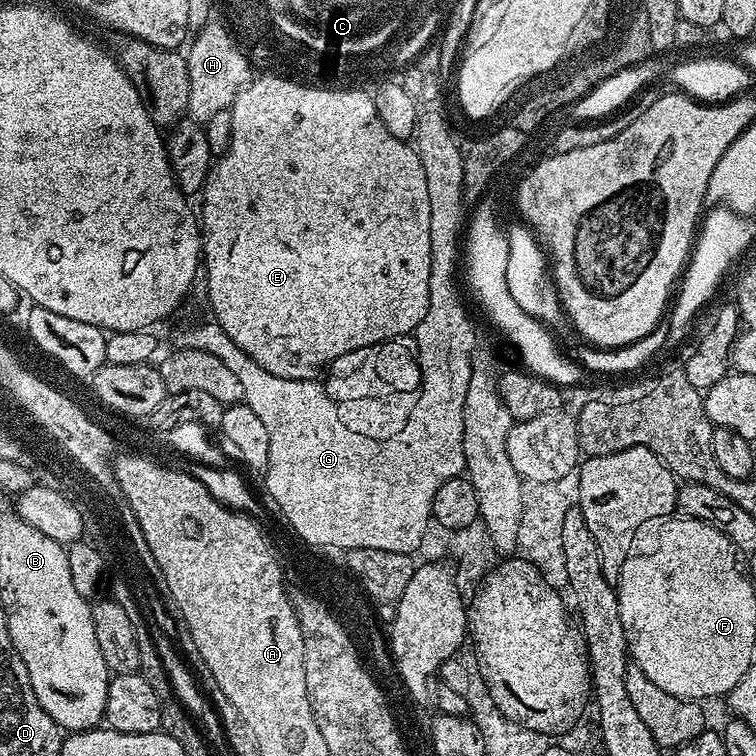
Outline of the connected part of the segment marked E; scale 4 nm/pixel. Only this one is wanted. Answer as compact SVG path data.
M275 74L257 75L249 80L246 87L236 96L232 104L230 115L232 118L232 141L227 152L219 157L212 165L212 171L208 174L208 181L204 184L202 199L204 199L204 216L202 212L202 276L208 279L208 304L212 307L215 323L222 326L222 330L262 370L270 370L278 378L294 378L295 380L310 380L317 374L323 373L329 364L332 364L342 354L350 354L350 350L358 350L362 346L374 346L383 340L398 340L415 333L418 322L426 318L426 310L430 302L430 194L426 194L426 170L422 170L422 162L415 147L409 141L394 138L386 126L382 126L382 118L378 118L376 101L372 96L366 98L362 95L353 95L345 88L341 93L314 92L298 86L298 82L292 82L286 77Z

